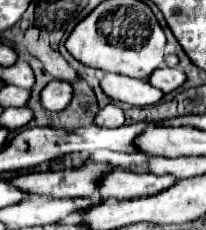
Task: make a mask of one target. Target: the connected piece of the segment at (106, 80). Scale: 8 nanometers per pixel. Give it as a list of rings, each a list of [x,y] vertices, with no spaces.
[[[106,73],[100,79],[100,87],[110,99],[120,101],[120,103],[128,103],[134,107],[156,105],[164,97],[160,89],[148,85],[146,81],[138,81],[134,77],[114,75],[114,73]]]

